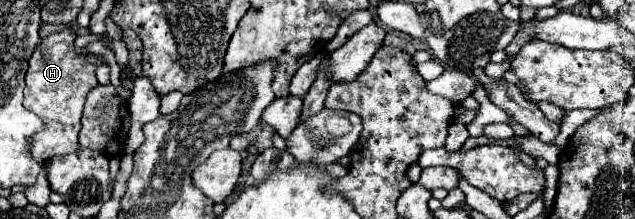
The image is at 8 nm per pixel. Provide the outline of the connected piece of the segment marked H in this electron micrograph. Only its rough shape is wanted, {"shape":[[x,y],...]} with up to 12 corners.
{"shape":[[71,28],[51,34],[29,60],[23,104],[45,130],[37,162],[77,150],[95,64]]}

